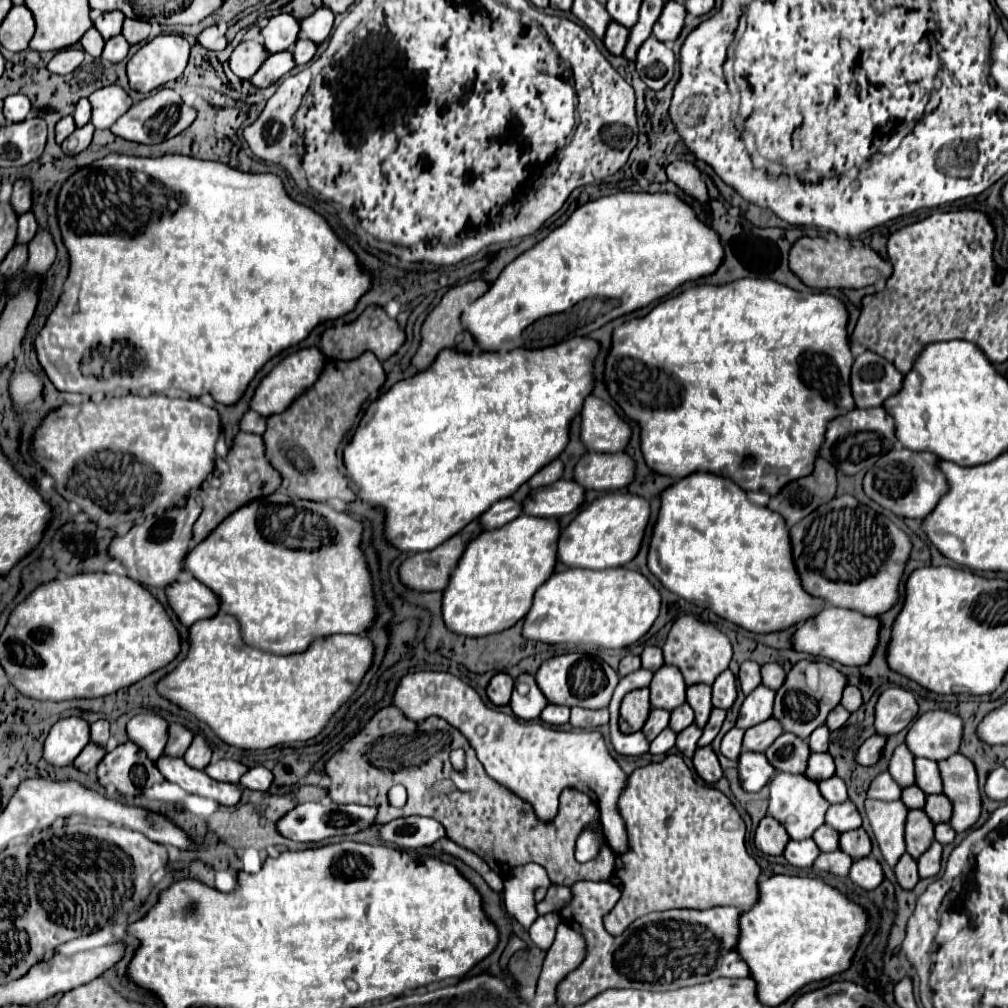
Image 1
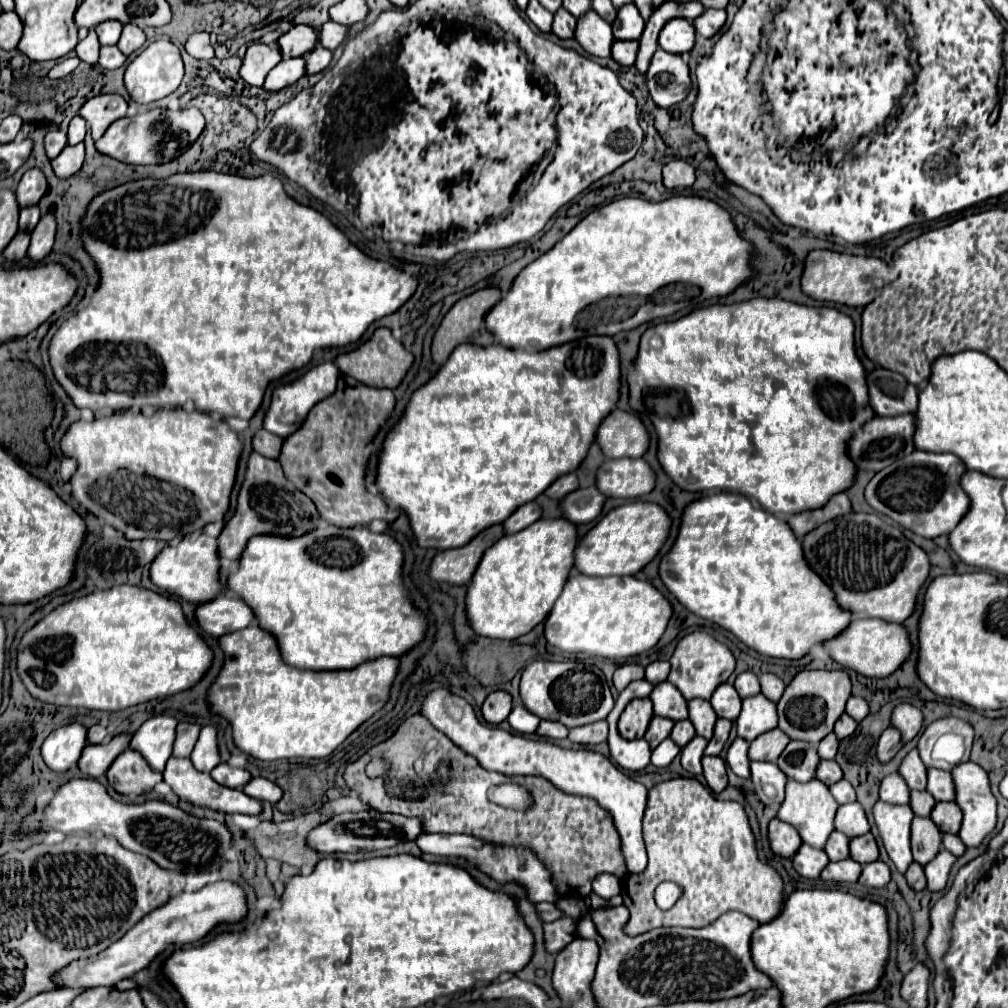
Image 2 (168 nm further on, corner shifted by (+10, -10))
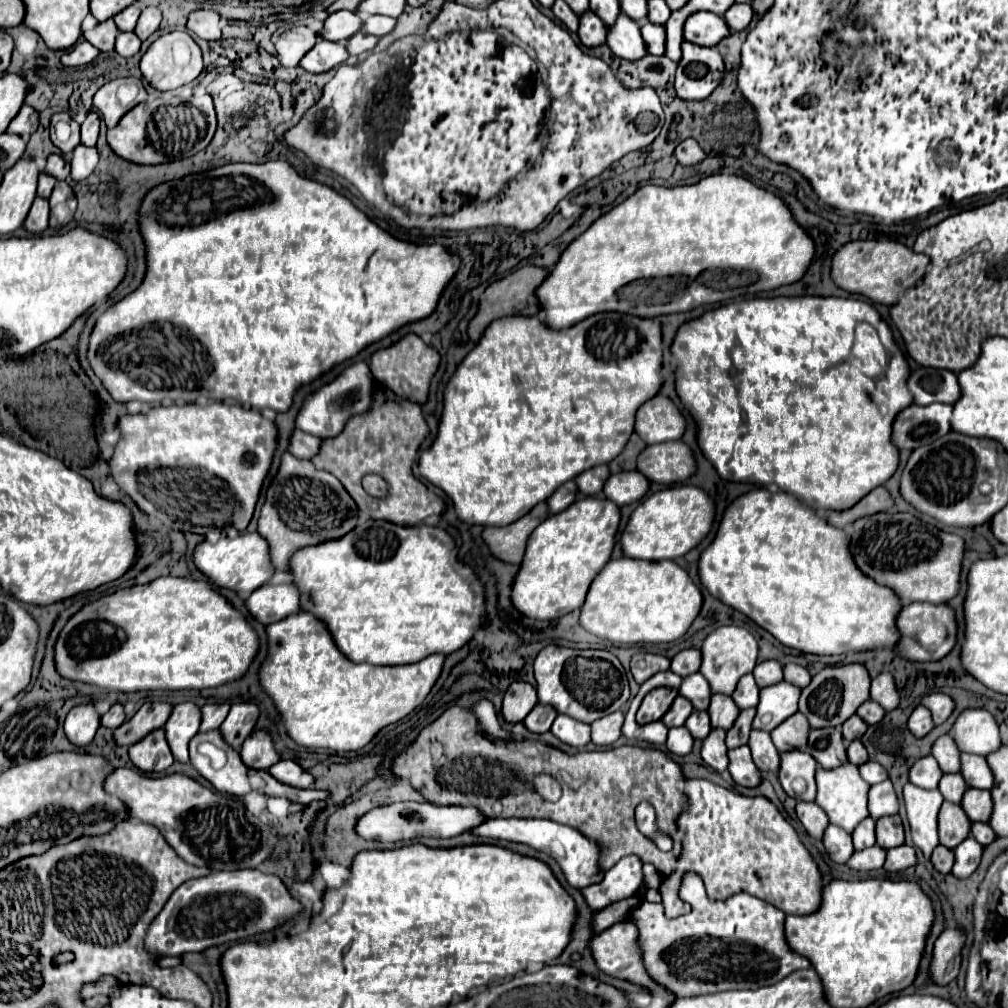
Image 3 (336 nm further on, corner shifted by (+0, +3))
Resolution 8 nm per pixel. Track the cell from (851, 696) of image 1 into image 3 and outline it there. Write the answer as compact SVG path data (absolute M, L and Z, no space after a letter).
M881 673L871 683L871 699L877 701L885 711L893 711L899 705L899 689L891 673Z

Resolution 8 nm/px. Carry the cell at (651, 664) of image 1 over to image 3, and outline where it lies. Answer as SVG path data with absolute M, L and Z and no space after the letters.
M685 649L671 659L671 671L681 677L697 673L699 667L701 667L701 651L699 649Z

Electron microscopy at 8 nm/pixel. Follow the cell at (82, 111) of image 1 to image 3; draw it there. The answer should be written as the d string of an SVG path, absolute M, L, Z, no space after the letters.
M89 113L89 117L81 125L81 143L85 147L95 147L97 137L99 137L99 117L95 113Z

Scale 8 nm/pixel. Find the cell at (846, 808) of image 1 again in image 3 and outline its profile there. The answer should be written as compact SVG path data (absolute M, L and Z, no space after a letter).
M887 779L883 783L877 783L869 791L869 811L873 819L895 815L899 811L899 799L895 793L893 783Z

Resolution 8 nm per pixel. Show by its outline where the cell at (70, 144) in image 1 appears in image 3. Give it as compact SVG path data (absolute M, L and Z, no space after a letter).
M79 145L71 157L71 179L73 181L87 179L97 167L97 161L99 161L99 153L95 147Z

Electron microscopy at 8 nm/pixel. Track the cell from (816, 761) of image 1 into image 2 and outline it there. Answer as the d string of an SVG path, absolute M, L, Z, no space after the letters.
M821 760L815 778L817 778L819 782L831 786L831 784L835 784L835 782L841 780L841 768L837 766L835 760Z

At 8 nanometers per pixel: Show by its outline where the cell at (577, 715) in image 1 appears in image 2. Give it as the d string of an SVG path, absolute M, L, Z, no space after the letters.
M599 720L599 722L593 722L593 724L585 724L585 726L579 726L579 728L571 728L567 738L571 742L583 744L583 746L599 744L599 742L607 740L607 722L605 720Z

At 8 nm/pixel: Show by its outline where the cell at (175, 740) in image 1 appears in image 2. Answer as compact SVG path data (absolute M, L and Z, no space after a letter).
M179 722L177 724L177 734L175 734L175 744L173 744L173 756L179 758L189 758L195 740L199 736L201 726L197 724L189 724L189 722Z

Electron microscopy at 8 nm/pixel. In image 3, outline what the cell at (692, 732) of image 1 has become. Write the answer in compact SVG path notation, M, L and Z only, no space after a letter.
M713 729L709 733L709 737L703 741L703 749L701 749L701 757L707 765L711 765L715 771L723 773L729 765L727 761L727 745L725 745L725 729Z

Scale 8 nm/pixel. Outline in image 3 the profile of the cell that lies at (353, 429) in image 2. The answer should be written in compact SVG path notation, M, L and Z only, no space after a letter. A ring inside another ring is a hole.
M377 387L377 399L373 409L365 415L355 415L349 419L345 431L335 439L325 439L321 453L313 457L313 465L317 469L325 469L333 473L349 491L349 495L359 503L359 497L367 497L371 503L371 517L385 519L397 525L417 525L425 521L429 515L441 515L447 509L445 493L439 487L417 477L417 485L413 485L413 465L419 449L425 445L429 437L429 427L423 419L421 407L409 401L401 401L387 387ZM367 473L379 473L389 483L389 497L371 499L363 487L361 479Z

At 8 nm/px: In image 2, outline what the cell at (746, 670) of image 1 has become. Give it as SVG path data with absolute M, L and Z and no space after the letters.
M741 672L737 678L735 678L735 690L741 698L749 698L749 696L755 696L761 692L761 686L759 686L759 678L753 674L753 672Z

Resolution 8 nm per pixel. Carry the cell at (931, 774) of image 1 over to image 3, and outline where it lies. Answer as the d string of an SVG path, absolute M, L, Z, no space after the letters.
M961 753L961 773L969 787L977 789L991 789L995 785L993 771L989 771L989 765L985 763L985 757Z

